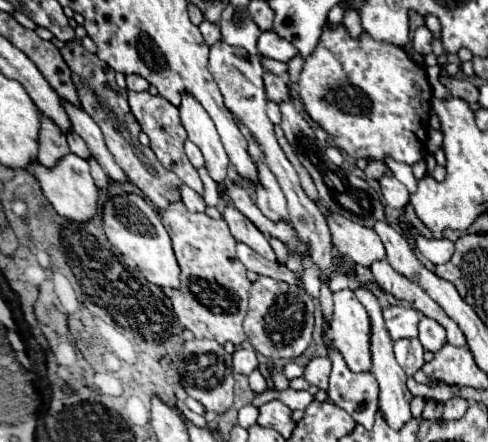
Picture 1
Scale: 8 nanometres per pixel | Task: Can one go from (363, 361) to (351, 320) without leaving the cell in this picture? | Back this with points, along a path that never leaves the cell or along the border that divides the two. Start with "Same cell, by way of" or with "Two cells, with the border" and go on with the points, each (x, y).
Same cell, by way of (355, 341)

